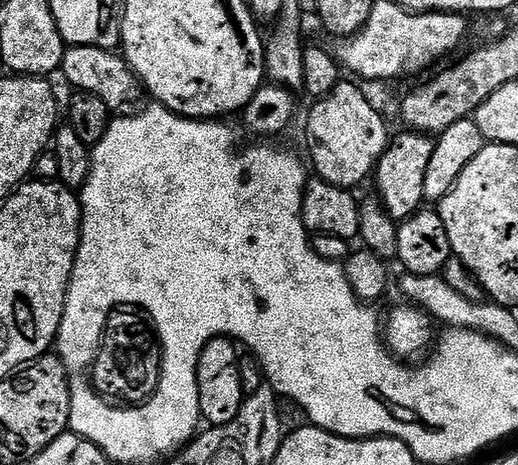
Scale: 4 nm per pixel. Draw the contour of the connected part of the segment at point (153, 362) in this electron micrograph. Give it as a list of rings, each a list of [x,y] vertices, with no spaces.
[[[121,306],[109,313],[108,321],[104,327],[104,339],[100,342],[100,348],[96,351],[96,359],[90,369],[90,383],[96,389],[99,396],[112,402],[127,402],[135,406],[149,400],[156,392],[160,381],[160,338],[156,334],[156,324],[152,315],[145,309],[135,306]]]

